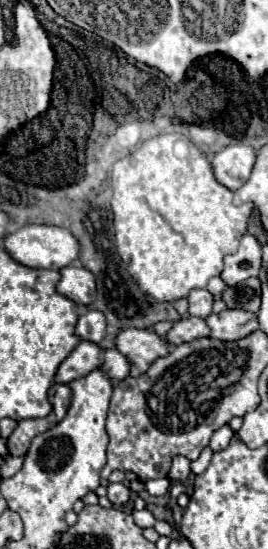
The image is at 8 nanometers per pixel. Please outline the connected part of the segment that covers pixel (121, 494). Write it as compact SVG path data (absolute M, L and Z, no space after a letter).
M110 483L110 485L108 485L108 499L110 499L116 507L120 507L120 505L124 505L124 503L130 499L130 489L124 487L122 483Z

